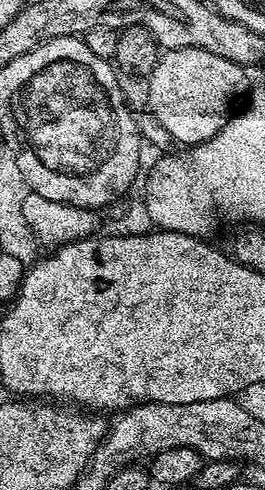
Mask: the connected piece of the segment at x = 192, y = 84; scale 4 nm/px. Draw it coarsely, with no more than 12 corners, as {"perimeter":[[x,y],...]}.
{"perimeter":[[206,50],[165,51],[147,107],[177,145],[224,128],[241,65]]}

